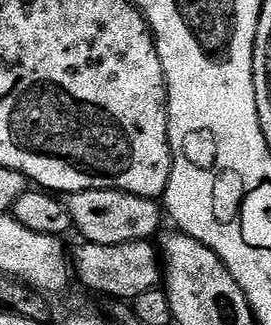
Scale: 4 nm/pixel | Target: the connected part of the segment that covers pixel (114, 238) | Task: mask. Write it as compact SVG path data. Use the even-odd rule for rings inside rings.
M79 190L71 195L70 209L75 229L80 229L81 239L96 242L99 246L122 244L123 242L147 242L155 239L160 230L160 206L155 197L133 194L126 190Z

